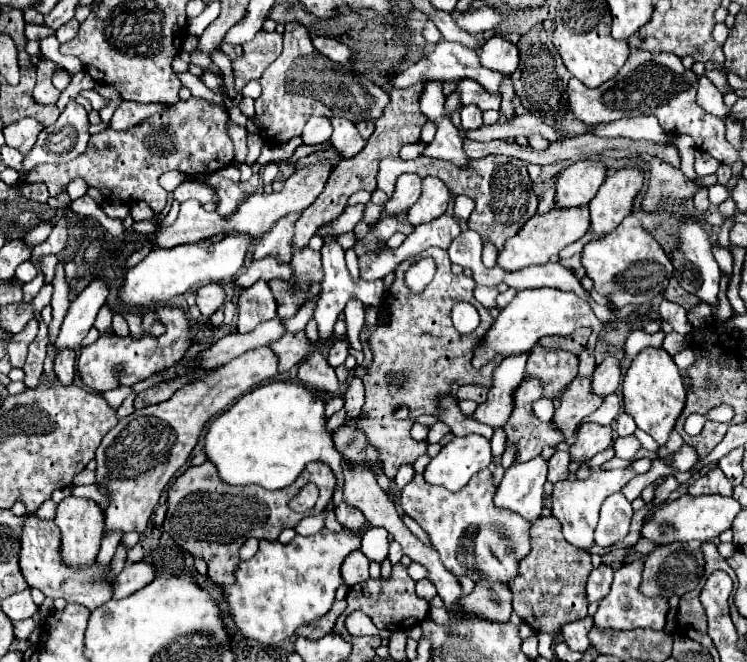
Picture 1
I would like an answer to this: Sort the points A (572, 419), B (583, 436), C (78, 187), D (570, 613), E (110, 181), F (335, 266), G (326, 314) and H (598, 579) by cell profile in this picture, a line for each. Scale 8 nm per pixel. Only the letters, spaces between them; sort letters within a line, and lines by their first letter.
A
B
C
D
E
F G
H

